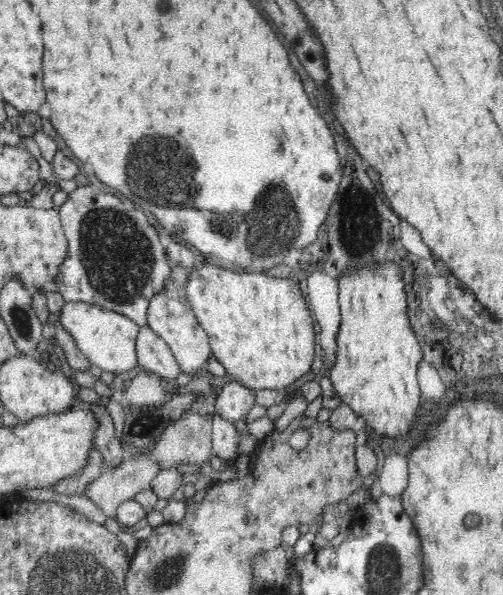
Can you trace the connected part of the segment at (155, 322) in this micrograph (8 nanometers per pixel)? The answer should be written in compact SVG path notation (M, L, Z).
M162 290L156 298L150 300L147 325L166 342L184 374L192 376L211 358L209 337L200 326L186 297Z

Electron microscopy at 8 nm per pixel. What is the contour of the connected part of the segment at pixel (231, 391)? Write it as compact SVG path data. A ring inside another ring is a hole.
M233 380L227 382L215 398L215 414L226 421L236 422L244 419L250 409L256 404L255 392L242 383Z

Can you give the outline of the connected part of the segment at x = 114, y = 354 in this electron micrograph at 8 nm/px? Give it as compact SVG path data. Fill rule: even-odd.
M80 301L66 302L58 321L73 337L78 349L98 368L108 372L126 372L138 365L136 340L140 327L118 311Z

